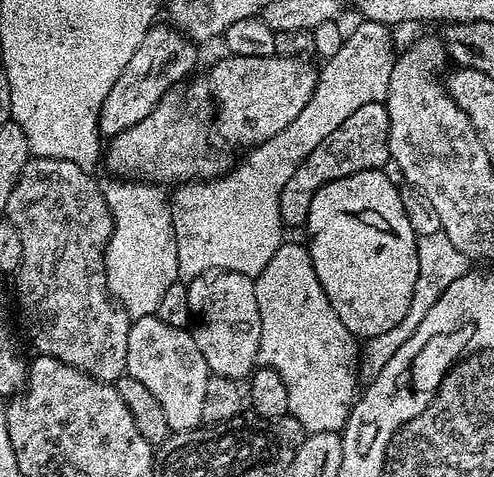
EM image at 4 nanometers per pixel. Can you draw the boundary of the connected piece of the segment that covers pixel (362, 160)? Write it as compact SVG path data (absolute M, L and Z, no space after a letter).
M382 103L361 105L357 113L352 113L342 125L337 125L337 129L333 129L333 133L329 133L329 137L325 137L325 141L321 141L321 145L317 145L313 153L309 153L309 157L297 169L297 173L289 177L285 189L281 189L279 204L284 224L288 228L302 228L306 224L309 205L317 189L321 189L329 181L346 175L386 168L390 158L389 113L386 106Z

